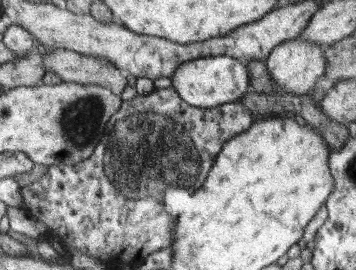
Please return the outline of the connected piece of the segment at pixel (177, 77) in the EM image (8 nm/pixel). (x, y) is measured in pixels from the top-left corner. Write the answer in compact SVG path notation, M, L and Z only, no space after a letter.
M226 54L182 63L170 80L182 100L198 108L212 108L240 100L250 89L251 73L249 66L242 59Z

